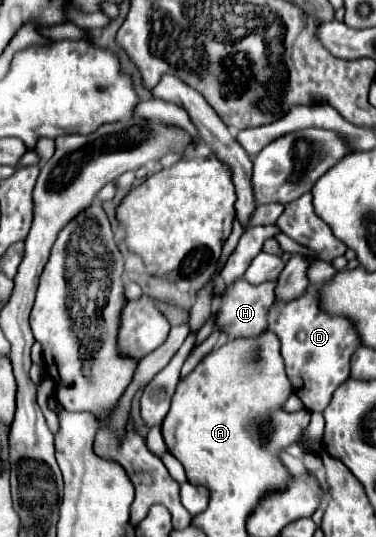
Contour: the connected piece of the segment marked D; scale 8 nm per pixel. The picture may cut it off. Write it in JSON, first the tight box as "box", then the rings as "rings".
{"box":[268,285,360,413],"rings":[[[310,285],[306,295],[290,303],[272,305],[268,313],[268,329],[272,329],[282,341],[282,357],[294,393],[310,413],[324,411],[336,387],[350,377],[350,355],[360,345],[352,321],[322,313],[318,309],[318,289]]]}

